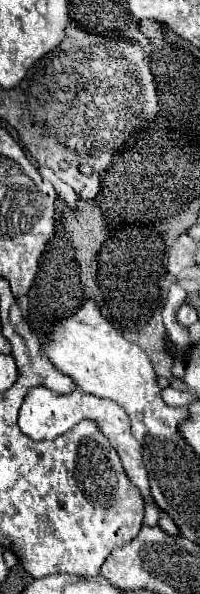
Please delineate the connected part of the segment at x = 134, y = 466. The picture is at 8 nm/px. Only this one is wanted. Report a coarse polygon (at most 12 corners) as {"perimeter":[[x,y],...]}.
{"perimeter":[[32,388],[18,426],[52,440],[84,418],[118,452],[144,504],[150,492],[130,418],[108,398]]}

